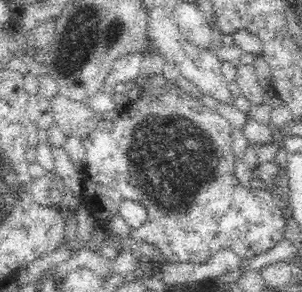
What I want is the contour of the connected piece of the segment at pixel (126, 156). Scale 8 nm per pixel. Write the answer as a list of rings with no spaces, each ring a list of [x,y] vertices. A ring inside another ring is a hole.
[[[162,73],[153,76],[150,80],[146,81],[146,79],[143,75],[138,78],[137,81],[141,83],[140,86],[136,87],[140,91],[139,98],[135,101],[124,102],[119,119],[115,119],[113,125],[111,125],[111,131],[109,131],[109,121],[101,121],[95,131],[81,135],[85,151],[85,163],[81,170],[83,179],[80,198],[81,203],[86,207],[90,215],[94,217],[96,225],[104,227],[114,235],[137,237],[137,239],[147,241],[149,245],[153,245],[155,249],[158,249],[163,254],[166,263],[207,263],[207,261],[218,251],[221,251],[221,249],[231,249],[241,260],[249,260],[255,257],[255,255],[269,251],[269,249],[275,247],[275,244],[279,243],[281,239],[285,239],[283,233],[286,219],[283,217],[279,206],[277,206],[275,198],[273,198],[270,193],[267,193],[267,191],[261,190],[261,188],[245,189],[235,177],[233,166],[235,156],[233,156],[233,150],[231,149],[231,131],[235,127],[234,122],[230,119],[223,118],[213,111],[213,109],[205,107],[205,105],[197,101],[195,97],[187,97],[181,94],[175,97],[176,94],[173,89],[171,89],[171,82],[166,80]],[[123,199],[139,201],[139,203],[146,208],[148,220],[140,227],[134,229],[127,226],[125,220],[123,220],[123,216],[119,214],[119,203],[121,203]]]

